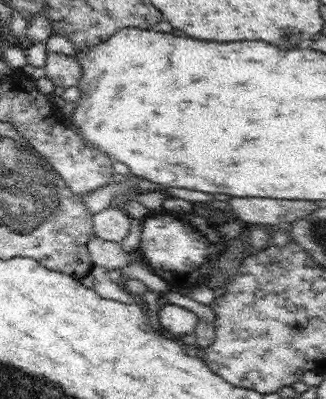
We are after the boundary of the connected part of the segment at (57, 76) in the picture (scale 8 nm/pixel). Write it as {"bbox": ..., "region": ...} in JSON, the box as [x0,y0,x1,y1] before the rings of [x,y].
{"bbox":[45,52,82,86],"region":[[[47,52],[45,63],[45,77],[50,79],[55,86],[77,86],[82,77],[82,68],[74,56],[64,53]]]}

